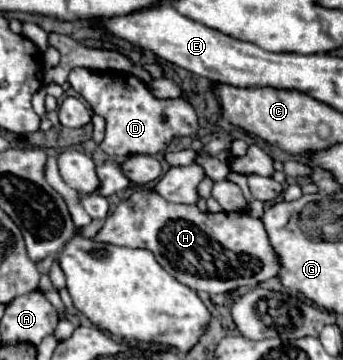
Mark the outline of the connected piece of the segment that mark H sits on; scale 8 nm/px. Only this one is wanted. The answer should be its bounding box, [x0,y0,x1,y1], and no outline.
[93,189,279,295]

